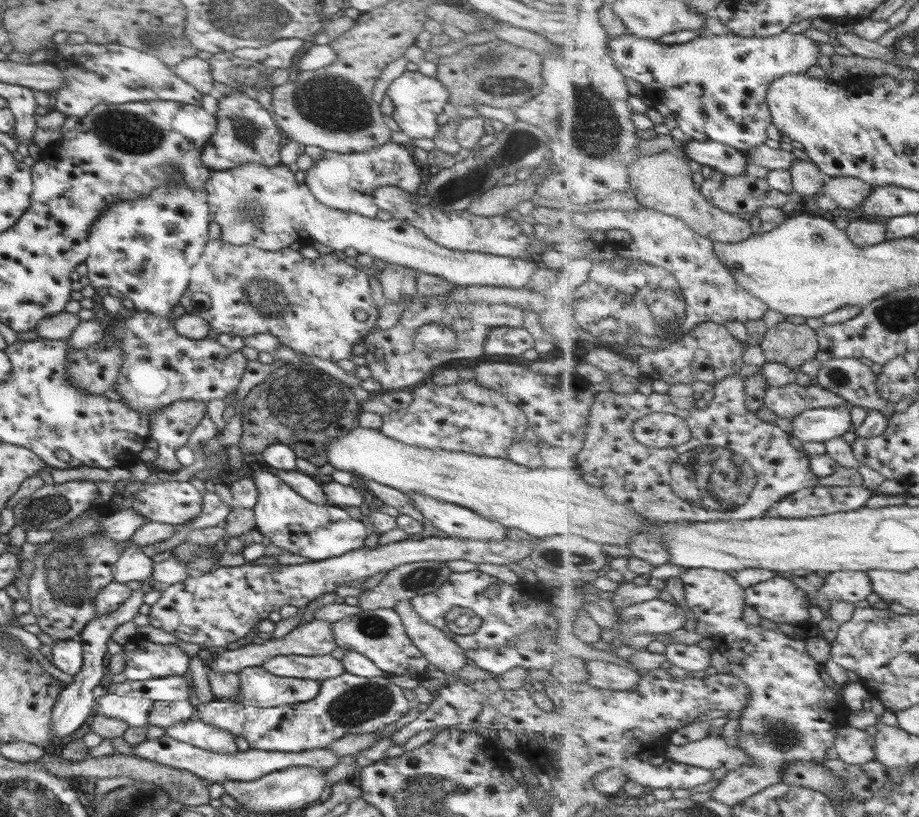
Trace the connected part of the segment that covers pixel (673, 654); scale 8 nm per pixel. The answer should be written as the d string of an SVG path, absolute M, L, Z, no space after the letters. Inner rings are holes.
M668 644L666 655L671 664L691 672L705 671L712 665L712 654L695 644Z

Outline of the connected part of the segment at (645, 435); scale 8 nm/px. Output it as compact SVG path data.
M662 412L638 418L633 434L639 442L655 449L684 445L692 439L692 430L683 418Z

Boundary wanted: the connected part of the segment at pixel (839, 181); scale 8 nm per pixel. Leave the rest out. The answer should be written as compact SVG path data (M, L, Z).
M834 176L827 179L827 183L819 194L815 195L815 201L821 195L832 198L839 208L857 210L865 202L865 199L873 192L876 184L869 184L860 178L852 176Z

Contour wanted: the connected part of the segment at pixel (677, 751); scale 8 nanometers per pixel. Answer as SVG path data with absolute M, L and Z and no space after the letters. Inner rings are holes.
M708 735L684 746L665 745L666 760L699 766L707 770L726 769L727 772L749 765L751 758L741 748L731 747L722 736Z

